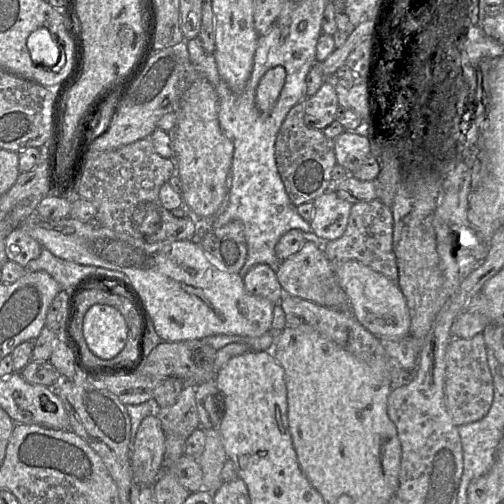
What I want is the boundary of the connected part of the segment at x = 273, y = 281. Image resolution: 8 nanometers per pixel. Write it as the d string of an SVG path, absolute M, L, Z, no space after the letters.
M267 264L253 266L243 278L248 293L278 304L285 293L277 279L276 267Z

